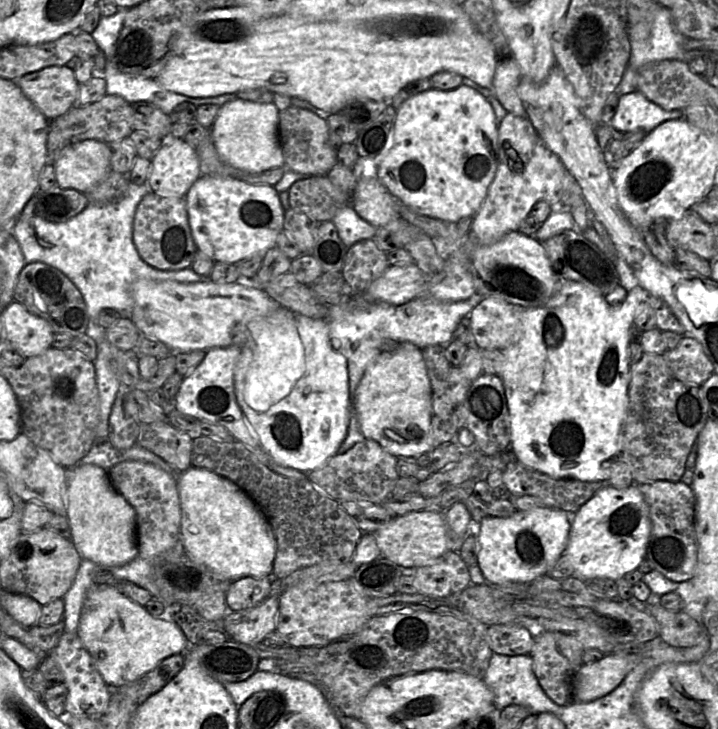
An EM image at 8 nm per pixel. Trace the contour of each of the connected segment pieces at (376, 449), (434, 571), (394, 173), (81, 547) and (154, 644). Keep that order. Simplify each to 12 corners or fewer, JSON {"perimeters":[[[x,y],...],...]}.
{"perimeters":[[[364,439],[308,479],[337,501],[381,504],[397,457]],[[456,551],[417,567],[414,586],[430,597],[447,597],[471,584]],[[464,84],[397,109],[377,165],[415,213],[474,217],[495,114]],[[93,464],[67,469],[71,540],[101,567],[138,556],[136,513]],[[92,585],[78,635],[111,689],[188,640],[116,585]]]}

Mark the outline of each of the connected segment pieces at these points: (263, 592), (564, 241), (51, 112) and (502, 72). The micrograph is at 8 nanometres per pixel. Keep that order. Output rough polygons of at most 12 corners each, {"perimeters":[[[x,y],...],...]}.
{"perimeters":[[[271,577],[231,581],[231,611],[261,604],[271,593]],[[581,232],[541,242],[562,280],[603,296],[619,284],[613,262]],[[66,65],[12,80],[49,121],[76,106]],[[498,60],[493,95],[507,112],[528,118],[518,94],[516,61]]]}

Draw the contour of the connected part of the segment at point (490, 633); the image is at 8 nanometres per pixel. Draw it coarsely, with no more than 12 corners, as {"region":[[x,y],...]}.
{"region":[[490,625],[498,654],[527,655],[534,636],[521,625]]}

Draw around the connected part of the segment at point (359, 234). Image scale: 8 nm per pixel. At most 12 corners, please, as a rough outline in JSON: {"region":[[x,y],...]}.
{"region":[[351,205],[330,221],[347,248],[373,238],[377,228]]}

